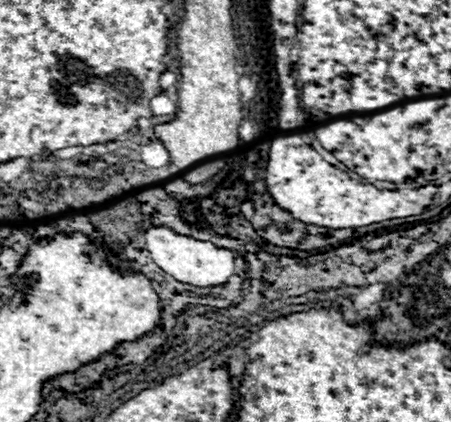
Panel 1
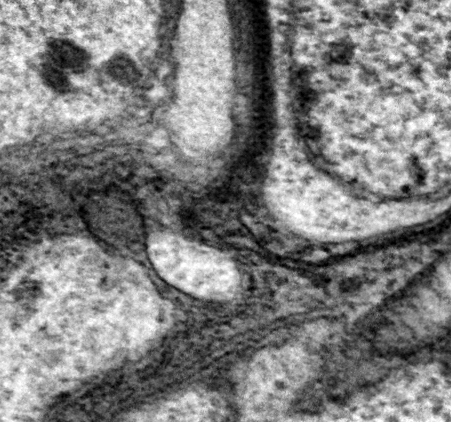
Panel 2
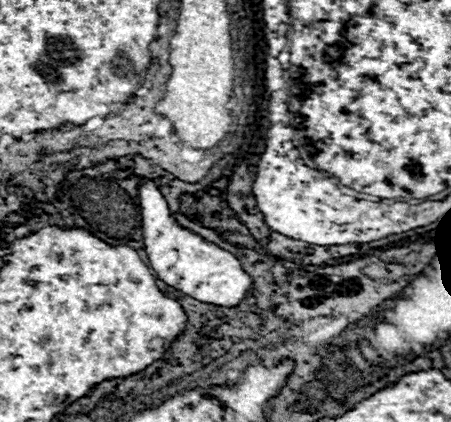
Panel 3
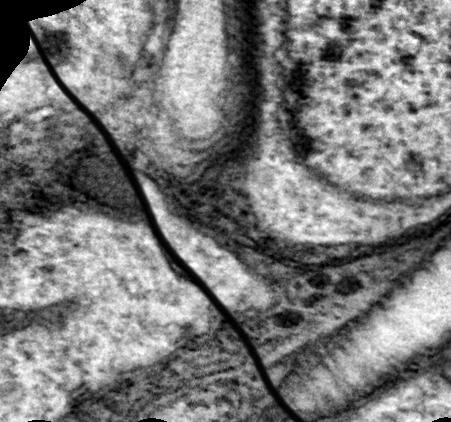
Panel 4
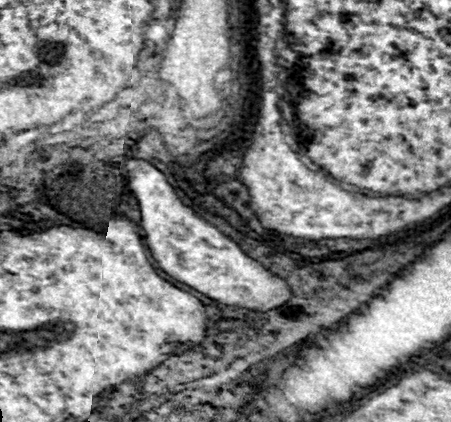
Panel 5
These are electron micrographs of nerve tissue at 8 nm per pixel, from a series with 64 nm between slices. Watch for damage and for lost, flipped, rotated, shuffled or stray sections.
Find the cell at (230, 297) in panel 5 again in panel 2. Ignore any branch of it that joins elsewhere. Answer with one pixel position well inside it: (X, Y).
(201, 272)

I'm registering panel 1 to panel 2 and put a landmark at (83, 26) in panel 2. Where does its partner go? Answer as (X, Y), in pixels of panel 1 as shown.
(85, 35)

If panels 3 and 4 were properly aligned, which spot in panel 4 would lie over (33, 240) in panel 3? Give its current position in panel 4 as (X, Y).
(46, 228)

